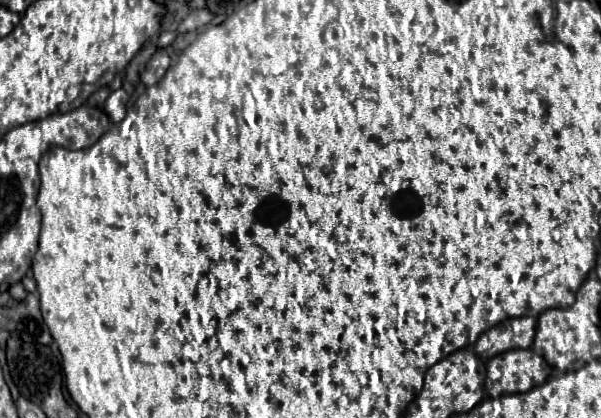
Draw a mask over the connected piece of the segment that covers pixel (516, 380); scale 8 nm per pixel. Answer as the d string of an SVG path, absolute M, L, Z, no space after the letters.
M511 349L487 363L485 393L489 397L525 393L549 377L551 367L531 349Z

